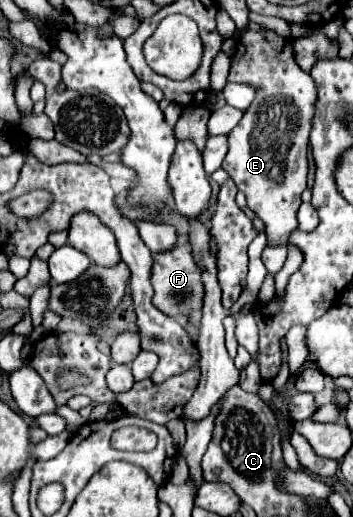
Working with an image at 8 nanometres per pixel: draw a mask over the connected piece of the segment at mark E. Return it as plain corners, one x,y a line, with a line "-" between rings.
259,28
259,30
247,30
243,34
243,38
239,38
237,46
235,46
235,54
231,56
231,72
229,72
229,82
241,82
241,84
249,84
257,90
251,106
245,110
241,122
229,132
229,152
223,160
223,170
235,180
237,188
245,192
247,196
247,206
265,222
265,234
267,234
267,240
269,240
269,246
277,246
277,244
283,244
287,242
287,236
297,228
297,210
301,206
301,194
303,190
307,188
307,148
309,148
309,132
311,132
311,116
315,116
315,82
311,80
311,74
303,72
297,64
295,64
295,54
293,54
293,48
291,48
291,40
285,38
285,36
279,36
275,30
267,30
267,28

